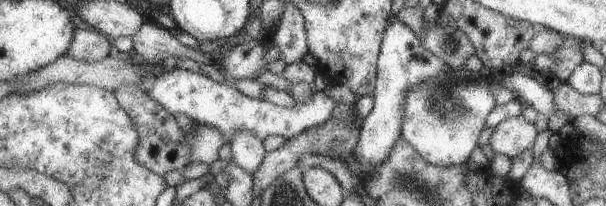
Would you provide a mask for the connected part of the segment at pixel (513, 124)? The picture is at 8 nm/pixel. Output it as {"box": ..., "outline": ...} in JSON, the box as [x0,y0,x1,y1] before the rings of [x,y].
{"box":[489,114,543,159],"outline":[[[521,114],[500,121],[494,127],[494,133],[489,139],[494,153],[507,155],[510,159],[519,155],[527,148],[535,147],[535,139],[539,139],[543,131],[535,127],[535,123],[527,122]]]}

